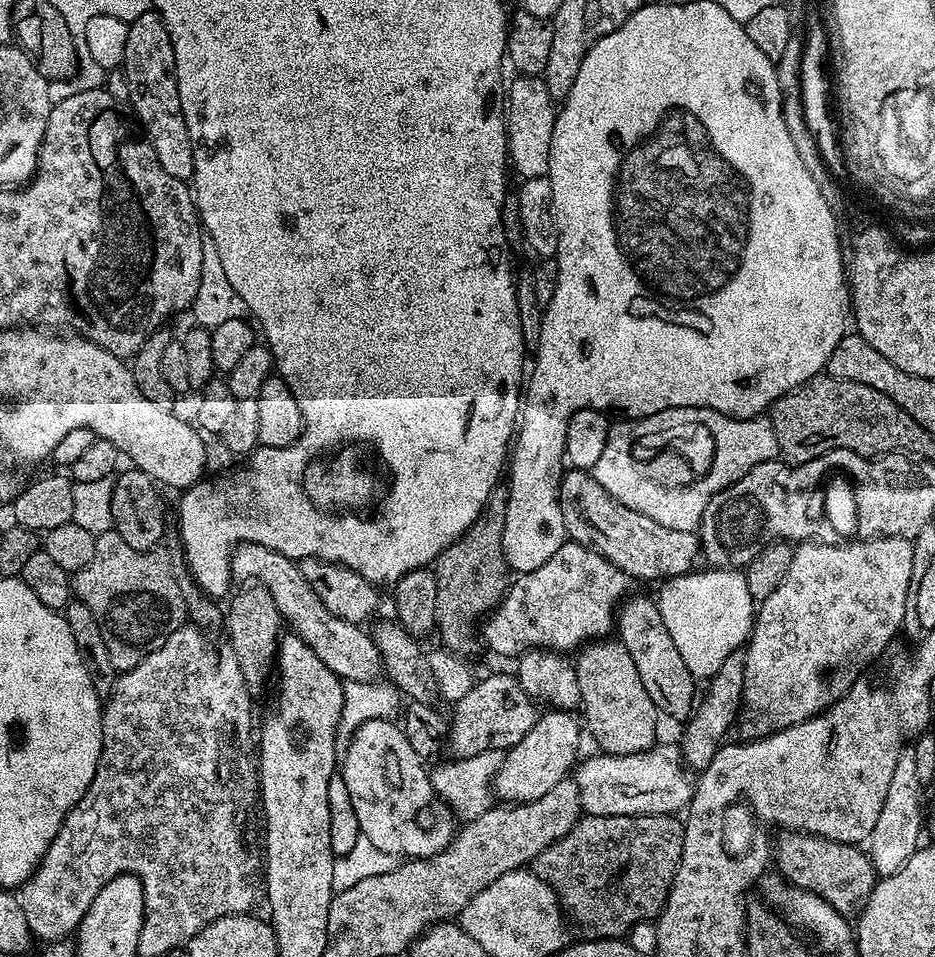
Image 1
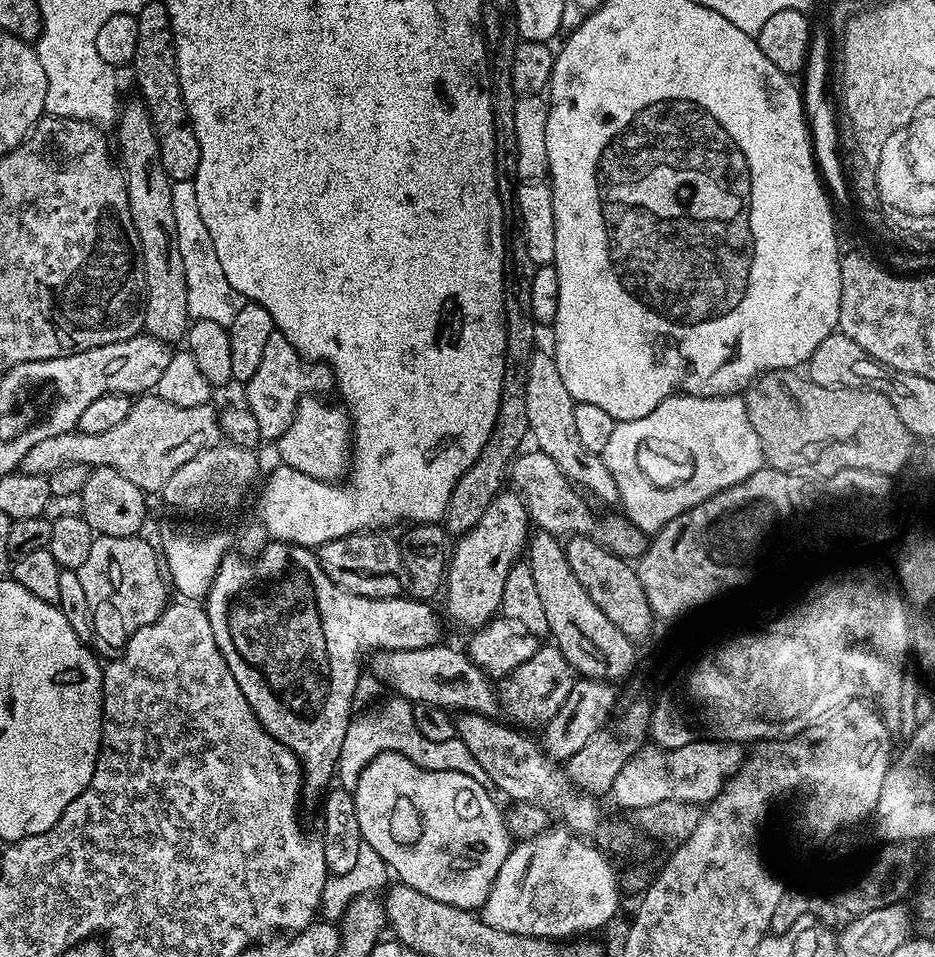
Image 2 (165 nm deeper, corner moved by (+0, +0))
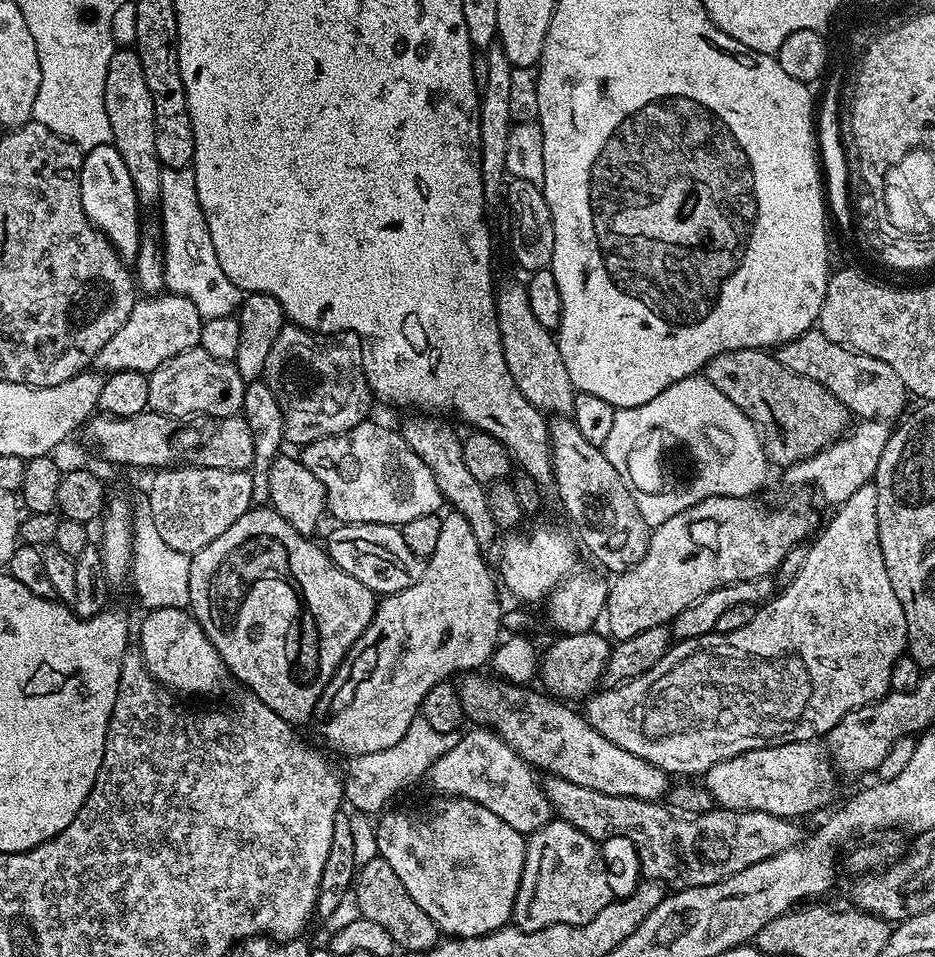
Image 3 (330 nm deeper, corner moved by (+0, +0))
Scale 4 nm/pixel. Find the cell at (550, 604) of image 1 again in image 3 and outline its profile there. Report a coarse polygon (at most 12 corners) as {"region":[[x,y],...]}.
{"region":[[275,508],[191,553],[188,608],[293,726],[377,593]]}

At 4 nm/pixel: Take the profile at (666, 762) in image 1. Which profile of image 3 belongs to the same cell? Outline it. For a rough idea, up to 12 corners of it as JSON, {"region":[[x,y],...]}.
{"region":[[816,740],[751,748],[710,766],[722,808],[801,818],[838,773]]}

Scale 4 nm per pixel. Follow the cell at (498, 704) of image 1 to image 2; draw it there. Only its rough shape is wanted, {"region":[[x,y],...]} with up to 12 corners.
{"region":[[541,646],[498,684],[513,725],[539,729],[570,694],[574,671]]}

